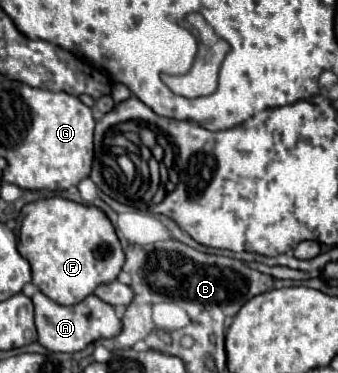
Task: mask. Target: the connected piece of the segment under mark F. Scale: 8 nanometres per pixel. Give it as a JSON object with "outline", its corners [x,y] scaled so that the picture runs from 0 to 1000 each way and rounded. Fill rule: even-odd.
{"outline":[[[186,528],[115,534],[98,544],[80,544],[62,560],[62,619],[56,619],[50,668],[56,668],[56,684],[80,694],[98,721],[98,764],[115,769],[127,791],[139,791],[175,818],[228,818],[257,791],[269,791],[281,769],[340,753],[370,705],[358,651],[317,576],[287,555],[216,544]]]}

